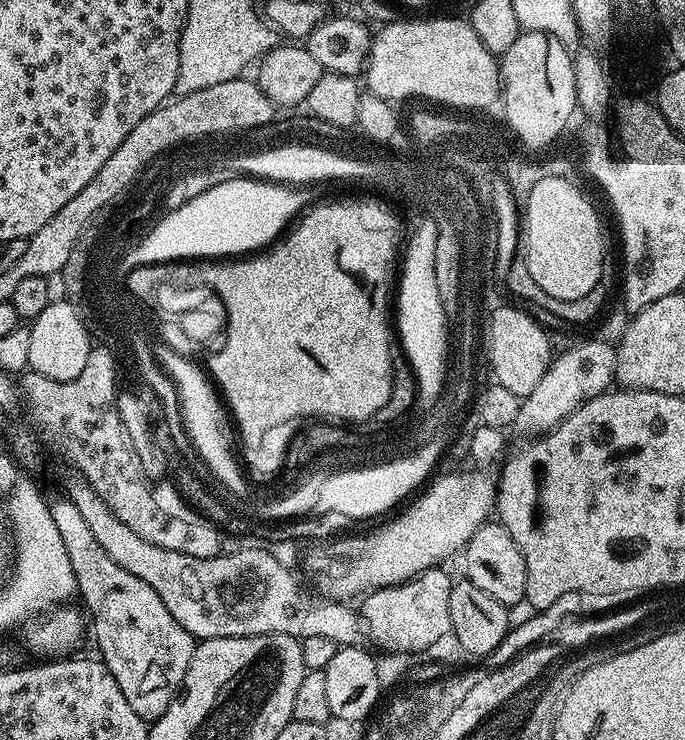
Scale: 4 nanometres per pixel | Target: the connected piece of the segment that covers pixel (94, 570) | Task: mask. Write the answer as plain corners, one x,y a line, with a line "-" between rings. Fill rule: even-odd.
59,498
60,500
52,500
48,505
50,510
50,518
54,518
54,526
58,526
58,534
62,537
62,543
66,546
66,554
70,557
70,567
74,570
74,578
76,579
76,586
78,589
79,599
84,599
83,607
86,609
87,615
90,617
90,632
96,635
96,644
100,647
98,652
99,659
104,661
104,665
110,670
110,674
114,674
114,682
118,682
118,687
122,690
122,695
125,696
126,702
130,702
130,707
133,708
134,714
138,714
138,718
142,718
145,722
151,722
162,718
162,714
166,714
166,710
170,706
170,702
175,700
179,691
180,685
183,684
186,678
186,670
190,666
190,658
194,654
197,641
174,620
174,615
170,614
166,605
159,598
158,594
151,589
140,578
136,578
130,571
124,570
122,566
118,566
110,554
106,554
106,550
102,550
102,546
98,546
98,542
94,542
94,533
88,529
88,525
82,518
82,514
78,511
78,506
74,506
74,502
70,502
66,498

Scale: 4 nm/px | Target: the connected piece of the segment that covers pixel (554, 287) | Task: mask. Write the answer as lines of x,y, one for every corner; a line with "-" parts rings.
541,175
536,180
534,190
526,194
528,205
523,205
524,243
522,256
528,267
530,278
546,290
554,298
573,300
582,298
582,294
590,294
596,284
601,283
604,272
604,232
600,229
600,216
596,208
572,185
571,179
562,176

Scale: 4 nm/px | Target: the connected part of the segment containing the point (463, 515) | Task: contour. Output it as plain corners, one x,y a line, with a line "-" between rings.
476,471
480,472
440,476
427,485
428,493
413,508
406,509
385,528
349,540
336,538
328,544
333,543
329,548
318,549
308,560
315,591
330,600
348,602
351,596
360,598
379,588
404,584
419,572
443,565
443,560
450,559
455,552
457,555
496,507
497,481
484,473
487,471

